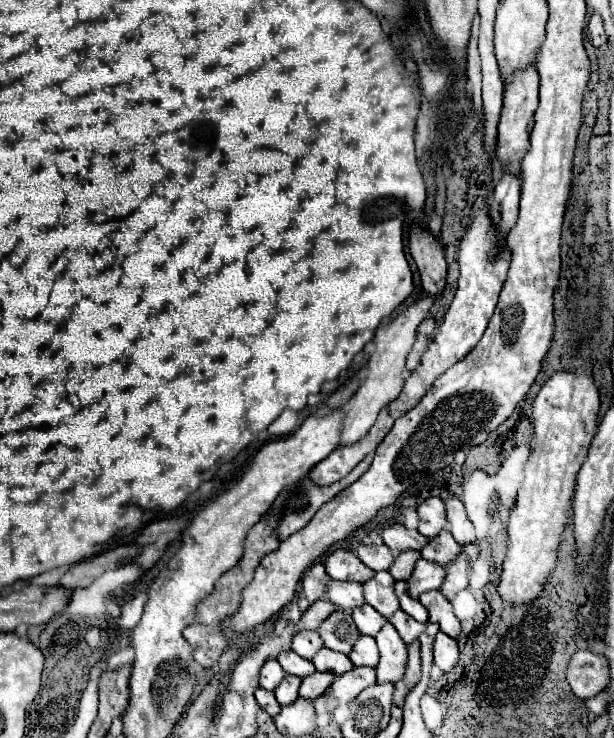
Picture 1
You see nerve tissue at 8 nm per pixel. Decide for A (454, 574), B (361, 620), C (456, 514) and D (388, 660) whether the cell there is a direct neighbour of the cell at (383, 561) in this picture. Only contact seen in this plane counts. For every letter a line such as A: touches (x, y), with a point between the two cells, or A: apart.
A: apart
B: apart
C: apart
D: apart

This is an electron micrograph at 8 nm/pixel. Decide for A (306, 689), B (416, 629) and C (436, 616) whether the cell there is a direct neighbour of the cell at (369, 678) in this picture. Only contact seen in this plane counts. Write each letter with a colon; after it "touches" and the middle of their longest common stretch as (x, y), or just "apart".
A: touches (326, 689)
B: apart
C: apart

